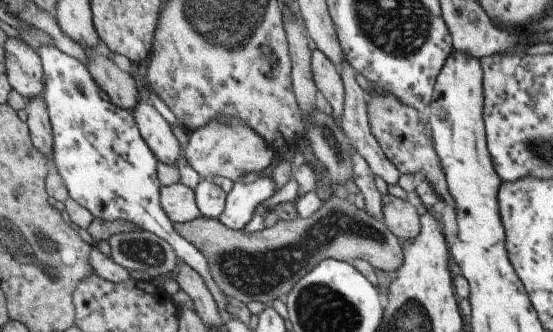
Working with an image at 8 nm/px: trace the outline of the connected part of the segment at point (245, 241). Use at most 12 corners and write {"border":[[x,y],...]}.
{"border":[[346,196],[251,233],[173,229],[220,292],[284,299],[327,258],[389,274],[401,244]]}

